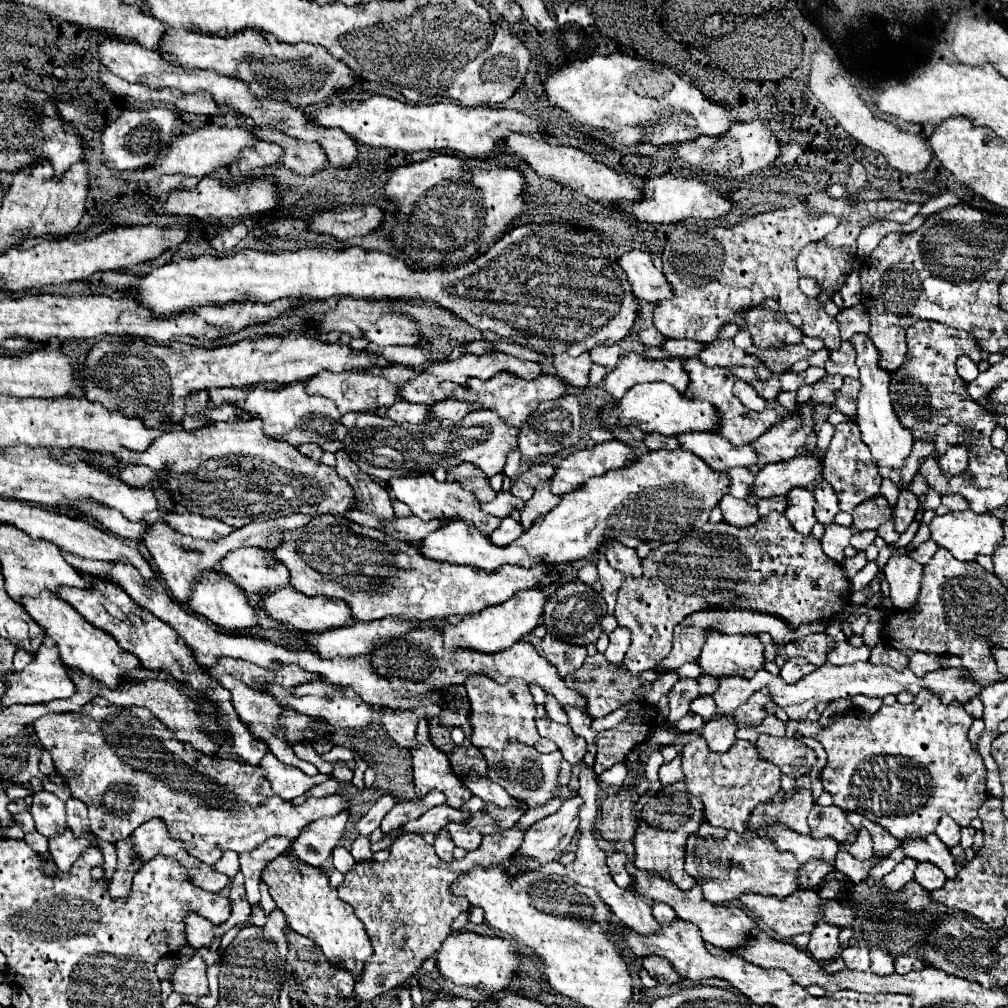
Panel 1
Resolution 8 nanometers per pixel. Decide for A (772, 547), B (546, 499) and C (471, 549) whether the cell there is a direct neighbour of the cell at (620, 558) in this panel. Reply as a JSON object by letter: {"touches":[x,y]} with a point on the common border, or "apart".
{"A":{"touches":[641,571]},"B":"apart","C":{"touches":[618,541]}}

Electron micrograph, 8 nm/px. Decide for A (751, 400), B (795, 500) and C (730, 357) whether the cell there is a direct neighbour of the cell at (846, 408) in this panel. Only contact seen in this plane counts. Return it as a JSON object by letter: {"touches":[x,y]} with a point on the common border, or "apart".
{"A":"apart","B":"apart","C":"apart"}

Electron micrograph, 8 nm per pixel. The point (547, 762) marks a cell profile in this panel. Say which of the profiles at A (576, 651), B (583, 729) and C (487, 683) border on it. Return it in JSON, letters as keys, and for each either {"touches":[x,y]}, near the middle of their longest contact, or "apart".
{"A":"apart","B":"apart","C":{"touches":[506,744]}}

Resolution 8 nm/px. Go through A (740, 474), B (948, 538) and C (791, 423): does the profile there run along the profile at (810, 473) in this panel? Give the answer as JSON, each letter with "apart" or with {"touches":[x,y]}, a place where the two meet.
{"A":{"touches":[752,484]},"B":"apart","C":{"touches":[779,461]}}

